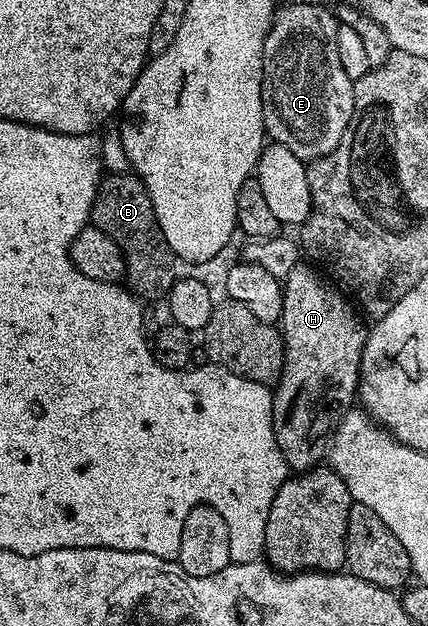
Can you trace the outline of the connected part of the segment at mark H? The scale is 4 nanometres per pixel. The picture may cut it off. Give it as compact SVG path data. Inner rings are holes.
M305 260L298 261L297 266L291 268L291 272L283 279L283 312L279 329L285 339L285 363L275 386L277 394L272 395L273 441L279 444L286 467L293 472L312 470L324 459L321 457L329 446L333 418L340 414L341 417L348 415L359 394L361 357L367 326L357 319L358 311L352 305L349 307L344 297L346 295L335 288L334 283L320 269Z

